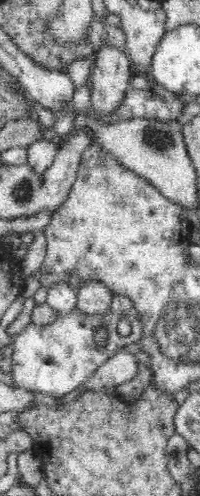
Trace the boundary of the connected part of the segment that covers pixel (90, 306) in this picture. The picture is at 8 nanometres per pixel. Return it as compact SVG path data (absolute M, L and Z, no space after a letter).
M85 281L77 290L77 309L90 317L104 316L110 311L112 297L101 281Z

